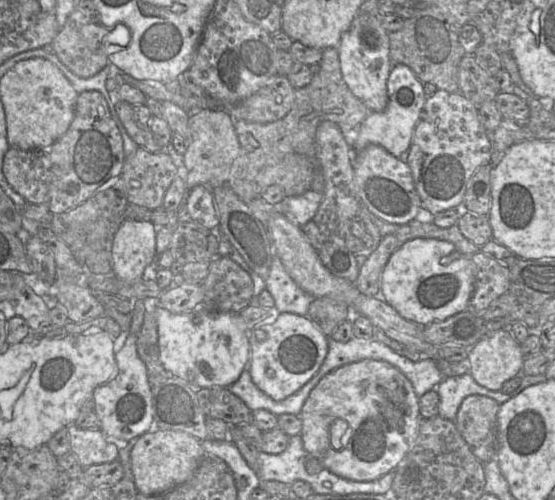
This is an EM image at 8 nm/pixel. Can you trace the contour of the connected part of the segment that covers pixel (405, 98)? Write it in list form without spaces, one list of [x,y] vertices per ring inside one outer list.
[[[404,64],[393,65],[387,80],[388,104],[382,112],[370,112],[357,129],[352,146],[356,155],[370,144],[384,147],[390,154],[399,158],[411,145],[414,128],[419,120],[426,96],[423,83],[415,73]]]

